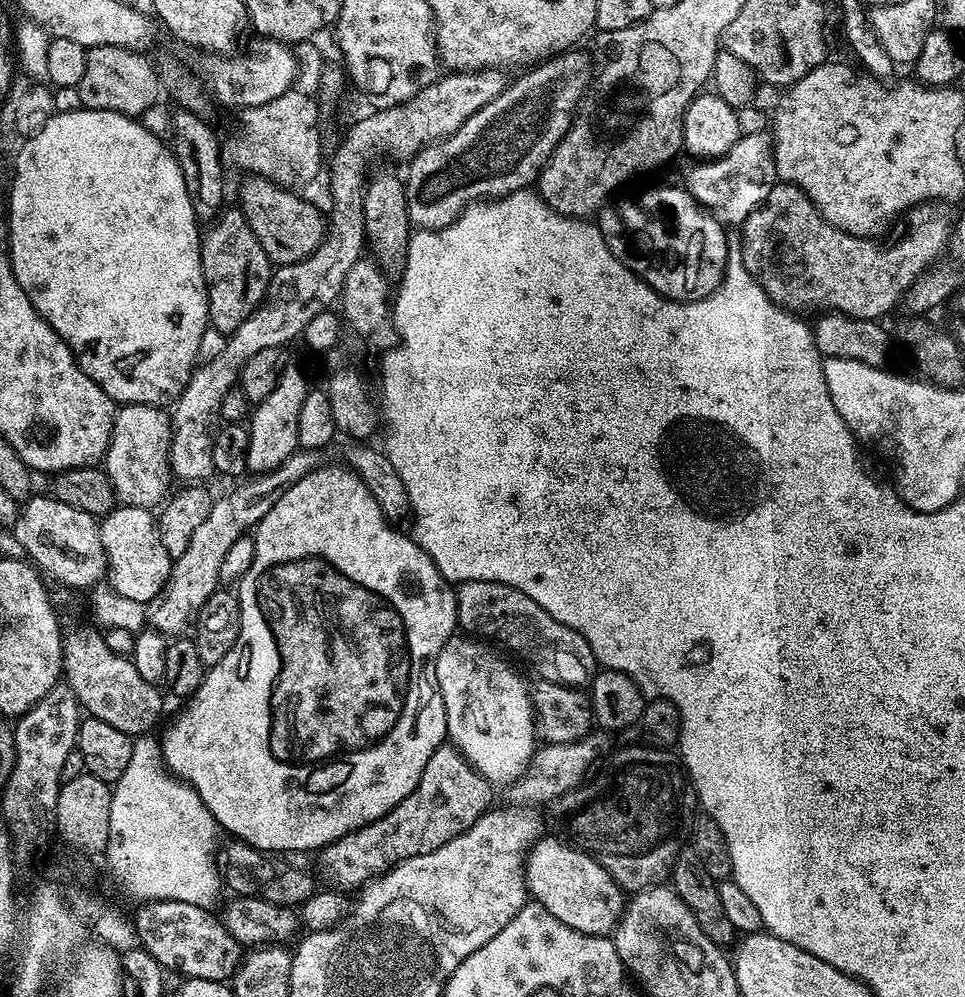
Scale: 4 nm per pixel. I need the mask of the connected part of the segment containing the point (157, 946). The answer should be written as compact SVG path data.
M149 900L139 905L134 927L139 947L157 960L161 969L181 972L189 980L227 981L242 959L242 946L224 929L209 909L190 906L190 902Z

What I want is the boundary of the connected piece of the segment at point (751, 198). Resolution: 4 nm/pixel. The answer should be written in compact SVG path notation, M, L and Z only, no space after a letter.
M768 132L762 134L750 134L749 136L741 136L740 141L734 146L730 146L730 150L725 156L705 159L703 162L696 162L692 169L688 172L687 191L692 193L697 204L704 209L705 212L712 213L712 217L722 225L736 226L743 225L746 219L754 209L763 204L764 199L770 194L770 190L778 182L776 174L776 159L772 156L772 138Z

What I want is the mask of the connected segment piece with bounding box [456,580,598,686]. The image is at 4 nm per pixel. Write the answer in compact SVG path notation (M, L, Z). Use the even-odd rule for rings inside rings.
M485 580L463 581L456 588L456 622L469 637L493 645L501 644L506 651L521 656L541 680L584 686L598 671L598 661L590 642L586 642L578 630L558 622L558 618L542 610L534 598L526 598L522 590L514 590L514 586Z

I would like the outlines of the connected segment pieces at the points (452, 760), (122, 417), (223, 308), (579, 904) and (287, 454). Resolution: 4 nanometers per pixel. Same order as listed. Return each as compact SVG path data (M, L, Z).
M445 742L430 754L430 762L426 762L418 786L401 804L394 806L394 810L387 812L381 820L328 845L328 864L342 883L363 886L401 860L430 854L438 850L438 846L446 846L450 838L458 838L458 834L470 830L470 826L493 807L492 791L493 785L472 767L464 753L455 744Z
M126 404L112 419L112 437L102 467L121 505L152 510L169 495L168 482L174 478L170 465L172 417L164 411L155 404Z
M236 206L227 208L203 229L200 257L208 287L208 319L211 327L231 334L242 326L242 322L246 322L246 318L250 318L250 314L264 300L268 284L272 281L274 265L251 232L241 209Z
M548 834L545 840L540 838L533 843L526 856L524 874L531 899L546 906L546 910L550 910L550 914L554 914L558 922L566 922L566 926L591 936L608 936L619 924L626 907L625 893L612 881L610 874L602 866L598 866L598 862L594 862L594 858L590 858L585 852L579 852L555 835Z
M292 362L285 363L284 369L280 371L278 386L270 390L270 395L262 398L262 402L255 405L250 412L250 423L248 424L248 433L250 434L250 450L248 451L248 472L259 474L261 472L273 472L286 458L290 458L300 448L298 442L298 417L302 410L302 401L310 387L310 381L304 377L304 372L298 365Z

